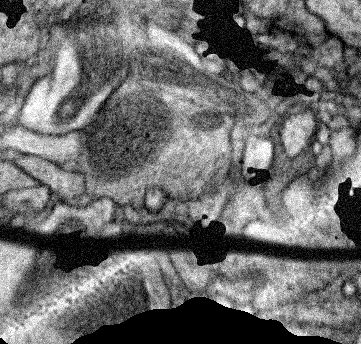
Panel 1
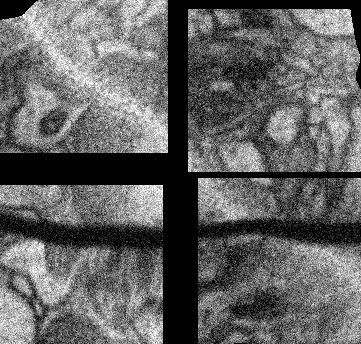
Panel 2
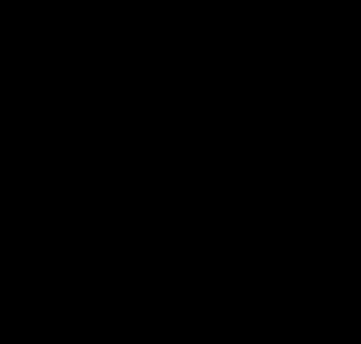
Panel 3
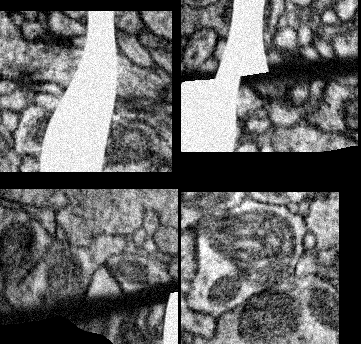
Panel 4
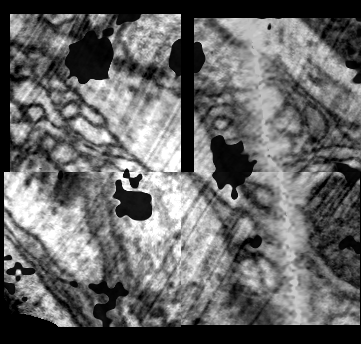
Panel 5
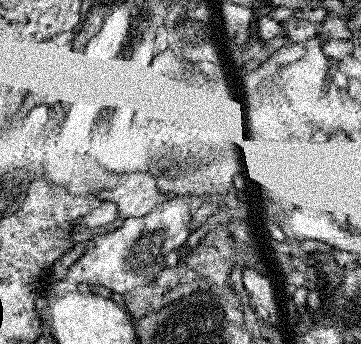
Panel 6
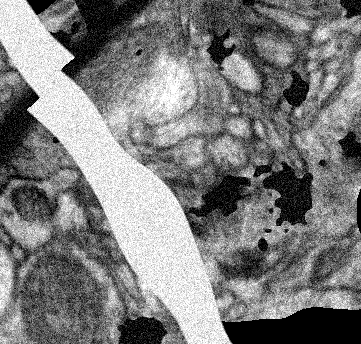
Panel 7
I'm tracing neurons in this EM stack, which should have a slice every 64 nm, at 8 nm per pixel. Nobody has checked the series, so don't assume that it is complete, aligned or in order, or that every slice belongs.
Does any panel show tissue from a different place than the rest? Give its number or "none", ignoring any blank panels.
5

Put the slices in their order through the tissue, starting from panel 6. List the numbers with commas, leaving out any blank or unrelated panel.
6, 1, 2, 7, 4

